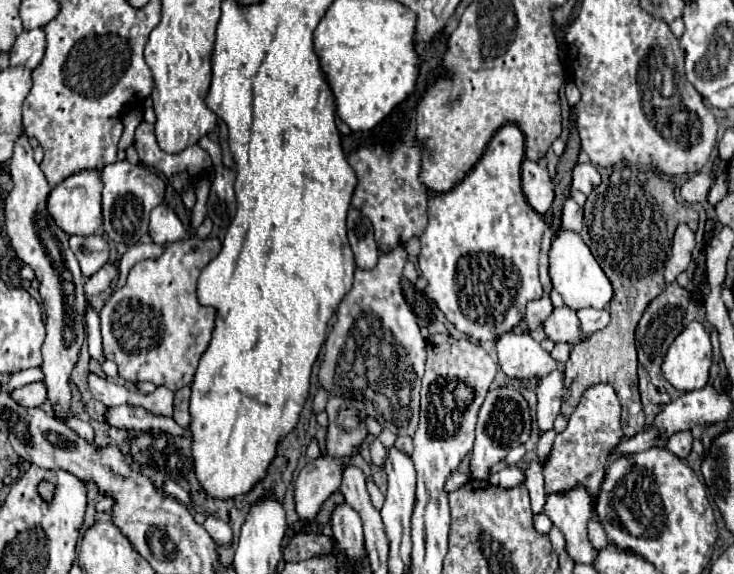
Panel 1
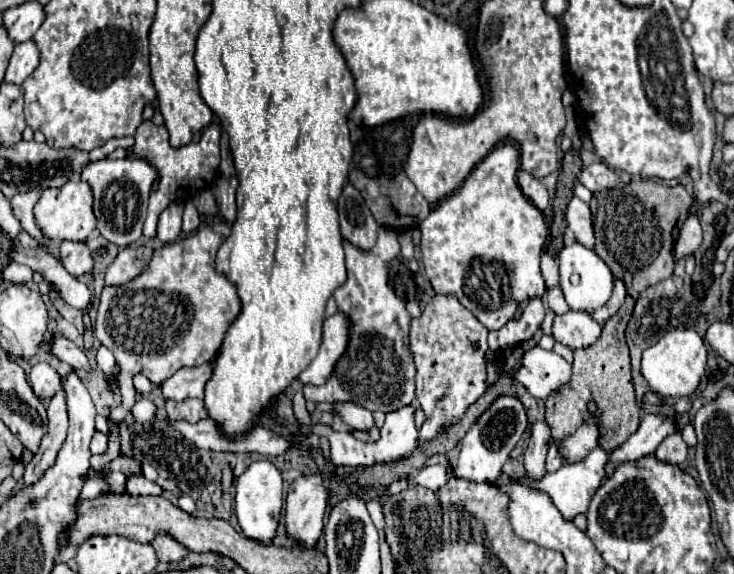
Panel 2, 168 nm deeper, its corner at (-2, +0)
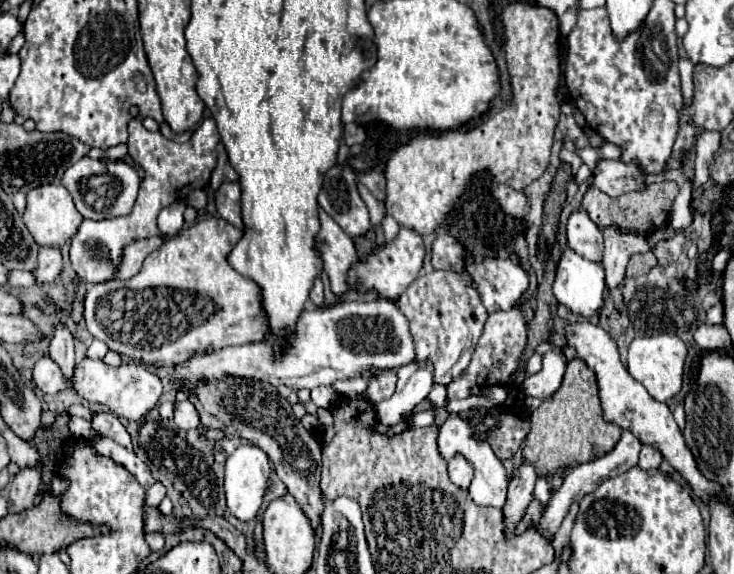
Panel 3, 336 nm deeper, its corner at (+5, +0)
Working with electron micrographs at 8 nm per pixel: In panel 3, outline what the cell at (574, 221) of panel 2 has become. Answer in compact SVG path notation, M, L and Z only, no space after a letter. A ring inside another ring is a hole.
M576 211L568 219L568 247L588 261L602 261L604 241L598 225L586 215L586 211Z

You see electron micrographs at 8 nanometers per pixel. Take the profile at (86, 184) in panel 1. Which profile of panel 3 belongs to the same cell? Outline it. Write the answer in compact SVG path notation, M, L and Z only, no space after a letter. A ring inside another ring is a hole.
M42 185L26 195L24 223L40 247L62 247L64 243L70 243L70 239L78 231L82 215L78 215L70 193L62 185Z

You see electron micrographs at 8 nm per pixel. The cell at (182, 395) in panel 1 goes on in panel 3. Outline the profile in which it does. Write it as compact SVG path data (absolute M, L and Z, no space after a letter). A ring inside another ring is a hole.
M180 401L176 403L176 409L174 409L174 421L178 427L182 429L196 429L200 427L200 417L198 417L198 411L194 409L194 405L190 401Z

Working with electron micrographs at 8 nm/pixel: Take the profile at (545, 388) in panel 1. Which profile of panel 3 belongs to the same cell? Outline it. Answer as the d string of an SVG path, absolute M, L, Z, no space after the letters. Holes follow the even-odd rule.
M520 465L518 473L510 479L508 495L506 495L506 507L504 507L504 535L514 537L514 527L518 525L518 519L526 515L526 507L534 499L534 483L536 473L532 465Z

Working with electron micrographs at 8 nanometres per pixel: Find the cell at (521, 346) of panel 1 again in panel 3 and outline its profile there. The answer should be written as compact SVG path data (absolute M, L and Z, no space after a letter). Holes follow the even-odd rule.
M548 351L544 357L542 371L536 373L536 377L528 377L522 383L522 393L538 399L550 397L560 387L564 371L566 371L566 363L562 361L562 357L554 351Z

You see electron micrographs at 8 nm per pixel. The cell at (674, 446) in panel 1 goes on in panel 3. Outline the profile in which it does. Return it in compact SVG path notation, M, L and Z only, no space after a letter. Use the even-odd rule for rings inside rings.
M644 445L642 451L640 451L638 467L642 467L644 471L650 471L650 469L658 469L660 463L662 463L662 455L660 455L660 451L656 451L654 447Z

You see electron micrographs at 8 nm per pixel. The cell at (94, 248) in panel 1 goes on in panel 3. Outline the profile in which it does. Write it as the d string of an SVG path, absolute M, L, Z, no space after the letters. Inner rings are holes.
M40 247L38 251L38 267L32 271L36 283L50 283L60 277L62 269L62 255L56 247Z

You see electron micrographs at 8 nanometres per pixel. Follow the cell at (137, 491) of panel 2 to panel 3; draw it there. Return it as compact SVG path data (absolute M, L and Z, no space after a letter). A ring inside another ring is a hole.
M156 482L150 487L150 494L146 496L145 503L148 506L158 506L165 496L166 488L160 482Z

